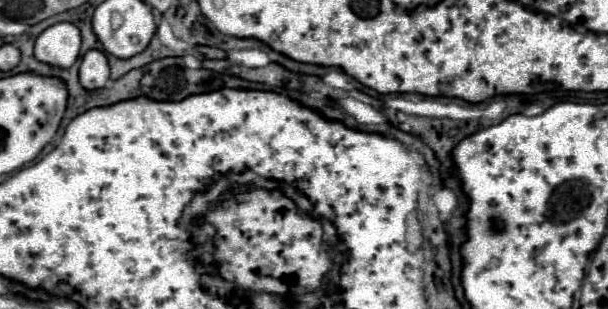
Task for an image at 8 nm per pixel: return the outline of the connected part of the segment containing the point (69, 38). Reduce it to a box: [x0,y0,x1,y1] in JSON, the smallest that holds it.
[34,22,80,68]

